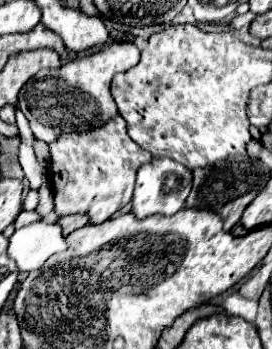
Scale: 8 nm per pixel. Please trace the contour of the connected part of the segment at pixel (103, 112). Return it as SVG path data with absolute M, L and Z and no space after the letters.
M112 42L100 52L76 58L58 70L42 70L30 78L18 96L18 108L30 122L34 138L44 142L54 142L62 132L88 132L106 124L118 114L116 102L110 94L110 82L114 74L126 72L140 60L140 50L130 42Z

